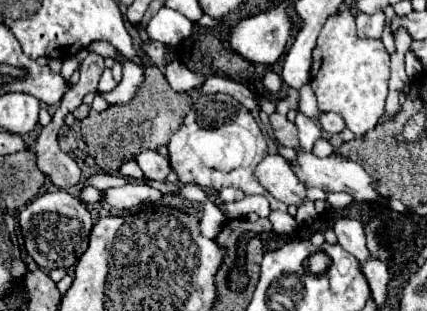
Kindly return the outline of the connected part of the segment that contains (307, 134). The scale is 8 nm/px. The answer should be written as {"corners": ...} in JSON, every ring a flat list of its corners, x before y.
{"corners":[[298,111,298,115,296,115,296,121,294,121,294,123,296,123,298,133,300,133,300,147,302,147,304,151,312,151,314,141,322,137,322,131,320,131,318,123,316,123,314,119,306,117,306,115,300,113,300,111]]}

